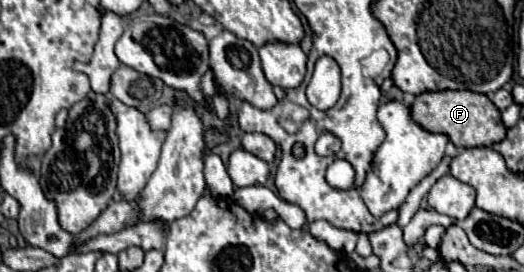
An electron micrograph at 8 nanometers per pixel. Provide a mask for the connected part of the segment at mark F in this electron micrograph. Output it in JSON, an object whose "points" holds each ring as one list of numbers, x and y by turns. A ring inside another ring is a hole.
{"points":[[424,91,416,95,410,105,412,119,430,133,444,133,458,149,468,147,486,147,498,143,506,135,506,127,500,119,500,111,494,103,474,91]]}

